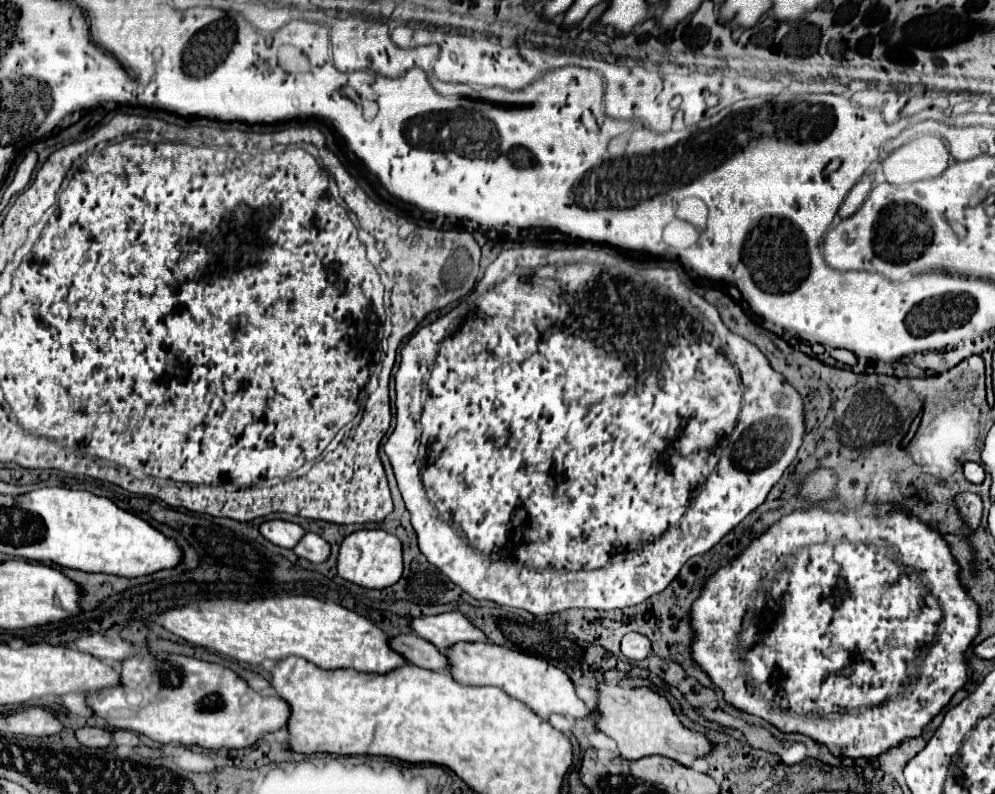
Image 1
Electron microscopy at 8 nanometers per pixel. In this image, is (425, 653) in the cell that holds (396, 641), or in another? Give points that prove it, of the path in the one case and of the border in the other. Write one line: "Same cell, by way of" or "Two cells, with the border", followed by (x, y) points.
Same cell, by way of (402, 639)

